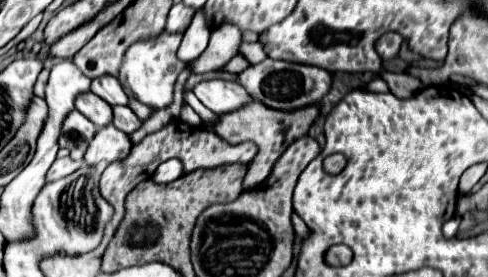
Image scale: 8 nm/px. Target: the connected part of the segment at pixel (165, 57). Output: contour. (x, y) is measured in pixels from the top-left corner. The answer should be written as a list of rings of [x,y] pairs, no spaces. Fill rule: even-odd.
[[[161,32],[157,38],[151,40],[139,40],[135,44],[131,44],[131,48],[127,48],[125,56],[123,56],[123,64],[117,72],[117,78],[125,90],[125,94],[133,96],[135,100],[153,106],[155,110],[167,108],[173,100],[173,86],[177,76],[187,68],[187,62],[177,58],[177,48],[183,40],[183,34],[169,34],[169,32]]]

